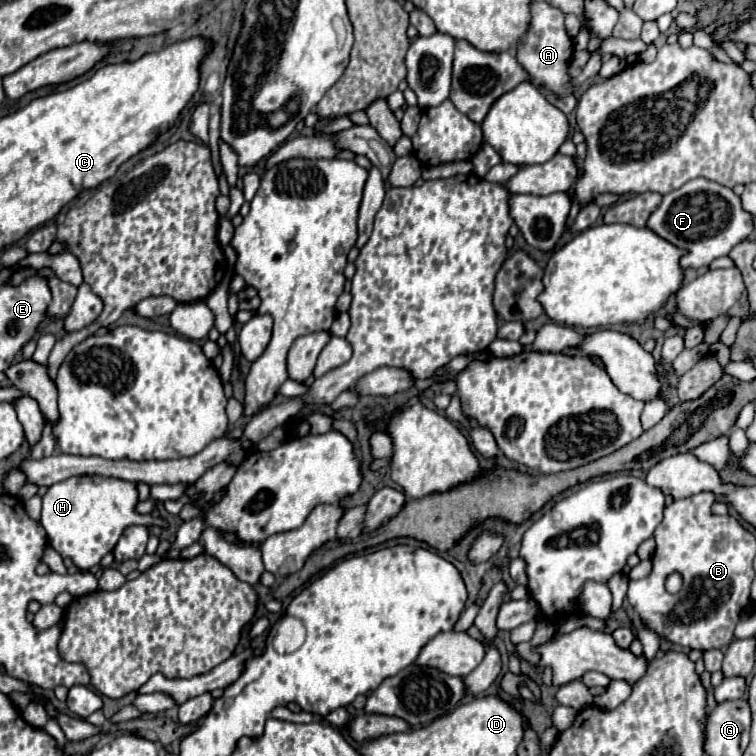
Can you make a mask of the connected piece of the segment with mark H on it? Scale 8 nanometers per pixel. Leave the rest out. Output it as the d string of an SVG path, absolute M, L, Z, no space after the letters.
M72 476L48 488L42 496L42 526L48 534L50 546L62 556L72 558L78 568L92 568L100 558L116 546L122 530L129 525L157 525L167 528L168 523L161 517L142 516L134 510L138 502L136 484L104 476Z

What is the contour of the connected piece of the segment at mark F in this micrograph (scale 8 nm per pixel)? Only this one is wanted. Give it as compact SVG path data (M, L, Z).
M696 178L682 188L664 194L660 206L650 214L646 226L686 252L680 258L682 268L702 268L714 258L728 256L732 246L742 242L752 232L752 214L742 210L740 198L730 188L712 180Z

